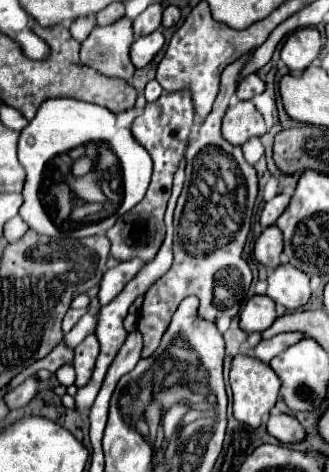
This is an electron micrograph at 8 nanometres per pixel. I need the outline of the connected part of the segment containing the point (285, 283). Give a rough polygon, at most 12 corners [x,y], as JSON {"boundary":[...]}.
{"boundary":[[292,264],[268,274],[266,294],[286,310],[310,300],[310,278]]}

